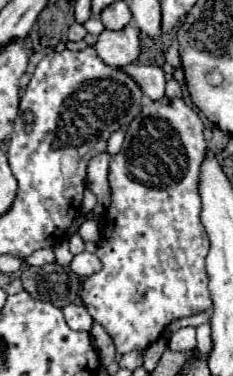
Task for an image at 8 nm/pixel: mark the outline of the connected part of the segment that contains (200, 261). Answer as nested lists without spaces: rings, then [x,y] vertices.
[[[167,96],[143,106],[139,118],[135,118],[135,122],[127,128],[121,152],[111,158],[111,206],[103,214],[103,238],[97,248],[103,270],[91,278],[85,278],[81,298],[93,316],[93,322],[107,330],[119,354],[145,350],[161,336],[171,320],[213,308],[209,278],[205,272],[209,236],[201,224],[199,196],[201,164],[205,158],[207,142],[203,138],[201,118],[183,102],[183,98]]]

